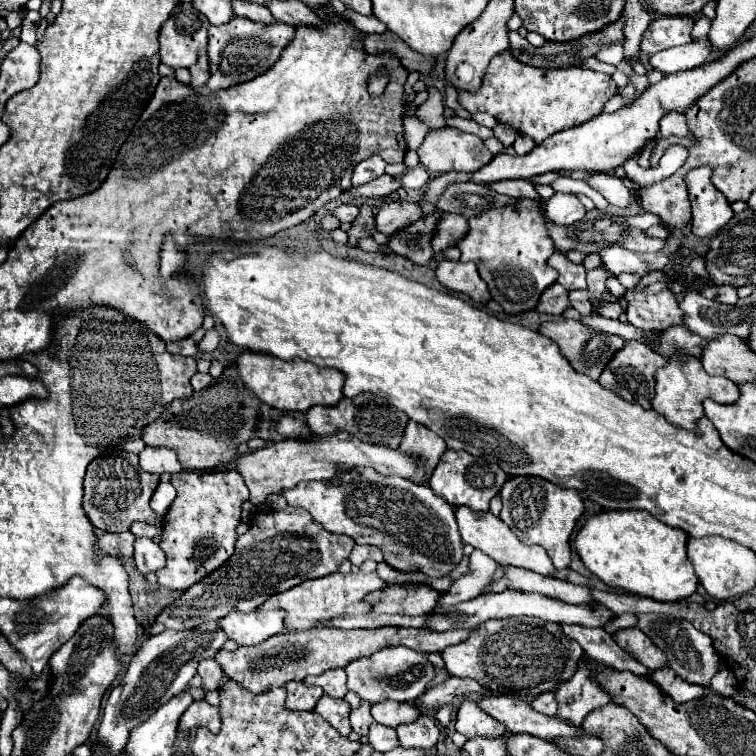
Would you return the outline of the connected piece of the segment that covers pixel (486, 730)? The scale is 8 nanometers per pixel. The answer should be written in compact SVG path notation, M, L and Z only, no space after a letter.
M465 698L457 710L457 720L455 720L455 730L465 734L467 738L475 736L503 736L507 732L505 724L499 720L493 720L487 712L481 712L477 708L477 700Z

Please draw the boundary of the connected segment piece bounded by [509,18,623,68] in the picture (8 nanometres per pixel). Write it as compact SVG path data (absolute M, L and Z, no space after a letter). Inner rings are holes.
M623 18L579 40L545 42L543 48L531 46L523 36L519 36L519 32L509 32L509 40L511 40L509 50L517 60L525 64L533 64L537 68L569 68L571 62L579 62L583 58L595 56L603 46L621 38L623 38Z

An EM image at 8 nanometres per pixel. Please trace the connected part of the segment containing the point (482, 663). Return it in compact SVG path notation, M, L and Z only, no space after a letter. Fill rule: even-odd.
M505 618L487 620L481 628L475 628L465 642L445 648L441 656L453 676L473 678L493 694L513 694L529 702L543 692L555 692L567 682L583 658L583 648L575 640L569 640L559 624L529 618Z

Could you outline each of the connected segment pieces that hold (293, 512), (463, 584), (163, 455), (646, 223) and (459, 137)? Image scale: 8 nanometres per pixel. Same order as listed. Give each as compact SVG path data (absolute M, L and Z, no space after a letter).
M287 506L285 510L257 512L247 534L237 538L235 554L227 560L227 564L209 574L207 580L185 590L179 600L165 608L151 626L151 634L173 628L173 624L179 626L189 618L221 620L235 610L241 600L253 600L259 608L273 594L285 592L305 580L337 572L339 564L351 554L353 546L353 538L325 532L325 528L321 528L321 524L317 524L305 508Z
M473 550L469 556L469 570L461 578L457 578L447 592L441 594L437 600L437 606L445 604L451 606L455 602L465 602L471 598L477 598L487 592L487 588L493 582L493 574L497 570L497 562L483 554L481 550Z
M145 446L143 452L139 454L139 462L145 472L153 472L153 474L163 474L163 472L175 474L175 472L183 470L177 460L177 454L169 448Z
M637 214L637 216L621 216L621 220L633 228L649 228L655 224L661 224L661 218L657 214Z
M459 128L431 130L417 154L421 166L435 174L449 170L475 172L493 160L493 154L479 136Z

